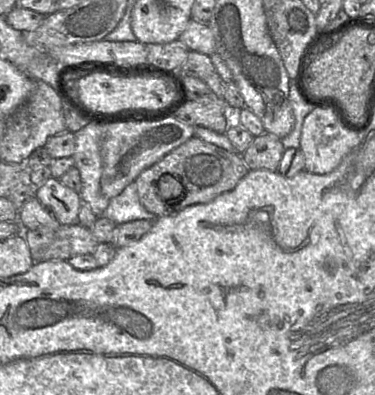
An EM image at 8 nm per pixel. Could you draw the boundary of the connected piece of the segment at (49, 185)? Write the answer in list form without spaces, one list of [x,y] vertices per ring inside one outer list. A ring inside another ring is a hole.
[[[50,177],[43,184],[34,188],[36,198],[61,225],[69,225],[77,221],[83,202],[80,193],[54,177]]]

